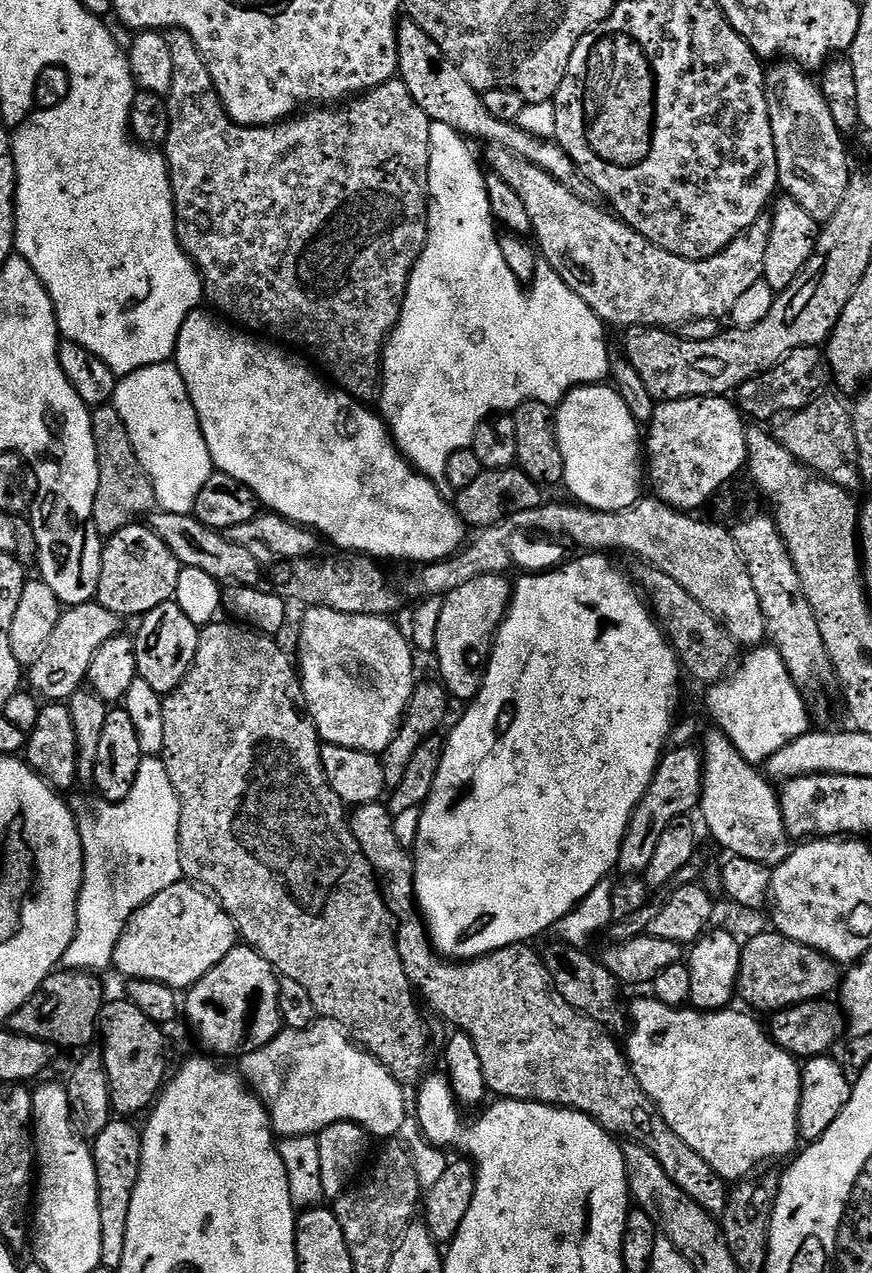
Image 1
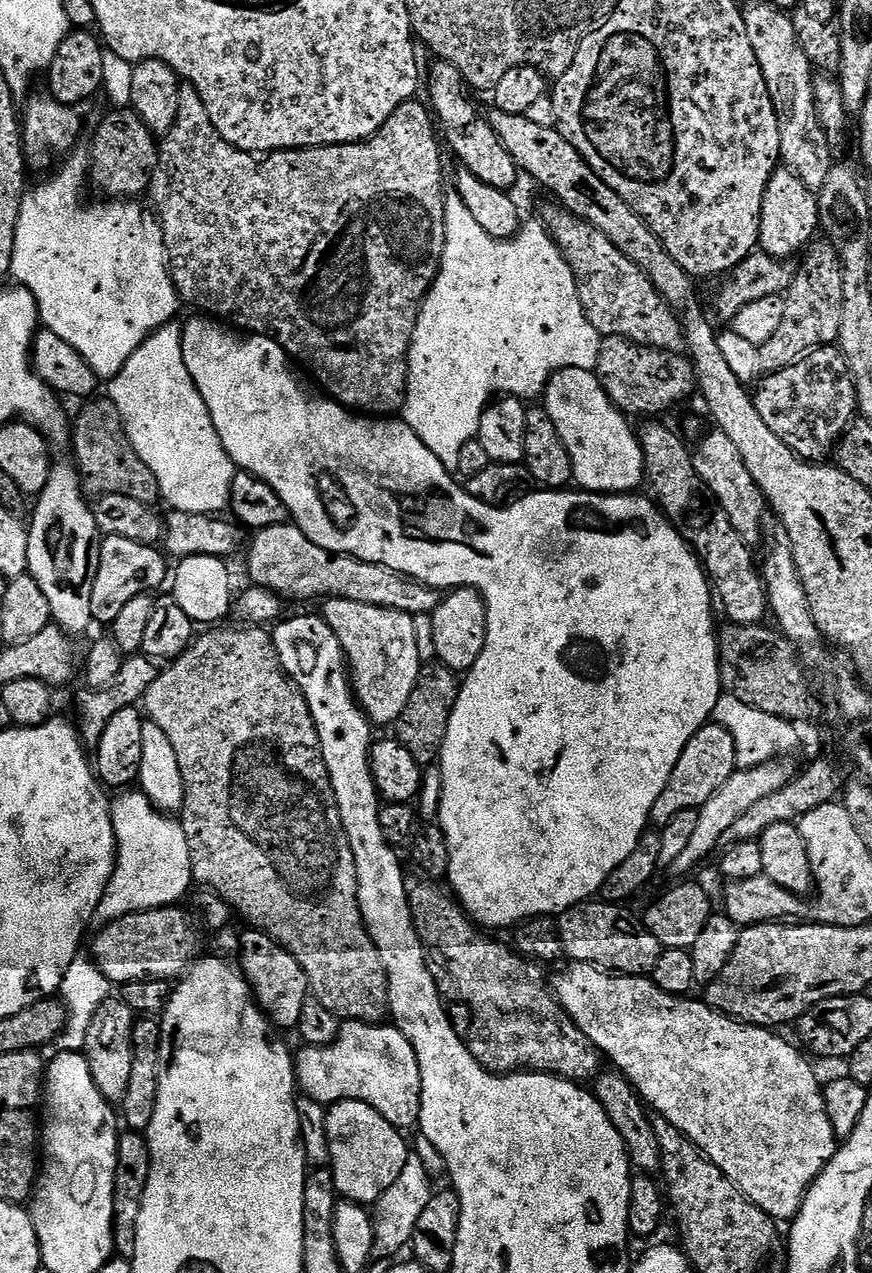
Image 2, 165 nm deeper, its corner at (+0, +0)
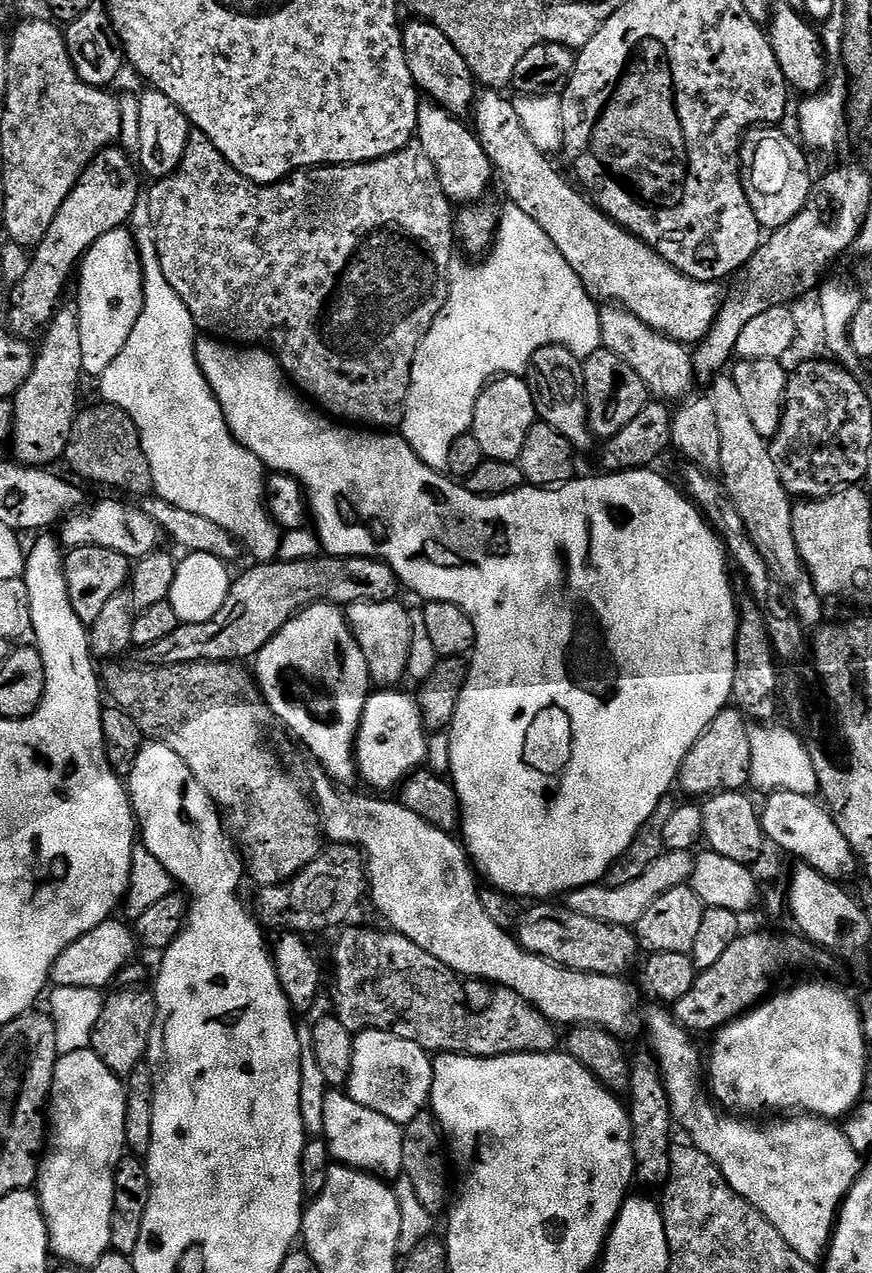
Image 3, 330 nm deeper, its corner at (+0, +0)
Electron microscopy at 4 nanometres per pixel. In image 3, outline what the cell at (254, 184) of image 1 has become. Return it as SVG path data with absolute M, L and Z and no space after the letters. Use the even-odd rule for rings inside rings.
M205 140L197 141L189 141L186 144L187 152L182 158L180 168L174 170L174 174L155 181L151 185L152 189L147 189L146 192L149 200L150 216L153 219L154 238L157 242L158 260L161 262L162 273L165 274L175 293L182 298L182 302L189 308L197 329L204 331L205 328L208 331L205 333L211 334L216 338L227 338L240 346L259 346L265 350L270 350L272 355L279 360L280 367L284 369L284 375L288 377L289 381L309 401L315 402L329 417L335 418L337 421L355 422L360 426L375 426L380 430L399 429L396 427L399 424L401 427L406 420L406 405L408 403L408 391L410 390L410 378L412 377L412 363L422 338L426 338L434 318L438 318L438 314L446 302L448 297L448 274L454 263L454 257L452 257L452 244L454 248L454 204L442 190L442 182L438 182L438 174L434 170L434 162L430 162L430 158L426 158L426 154L420 149L419 143L413 142L407 148L398 150L389 156L383 156L381 160L371 160L365 164L328 164L324 168L302 168L295 172L289 172L285 180L280 180L276 184L255 184L252 180L247 180L238 170L234 170L230 166L230 162L226 162L226 158L222 158L222 154L212 143Z

